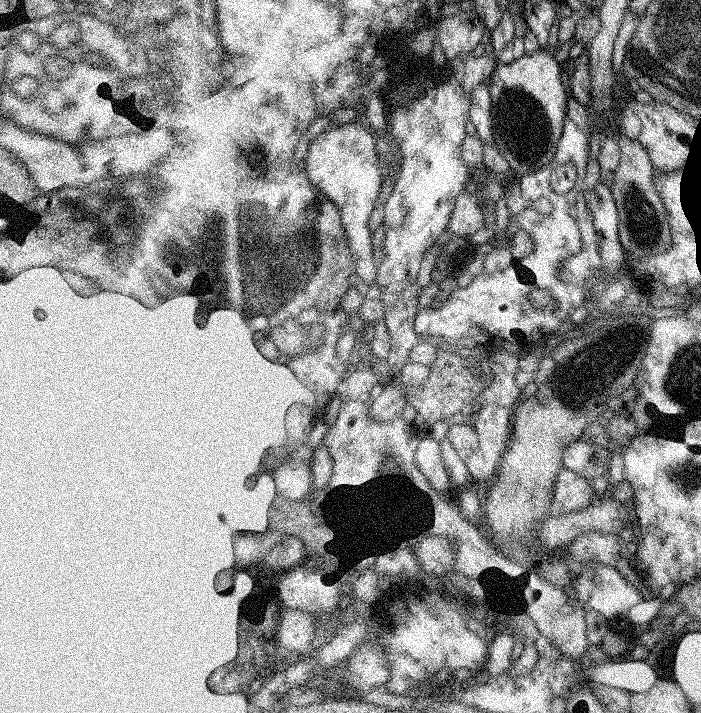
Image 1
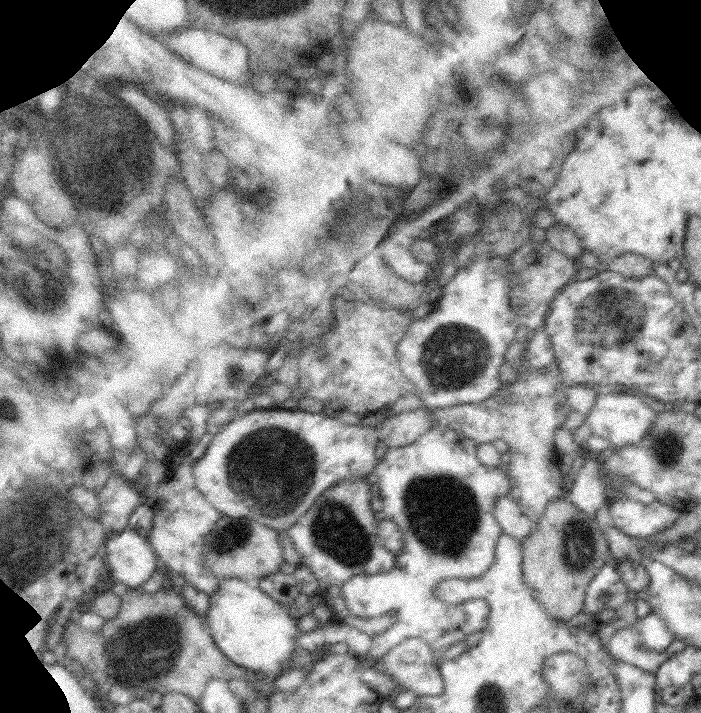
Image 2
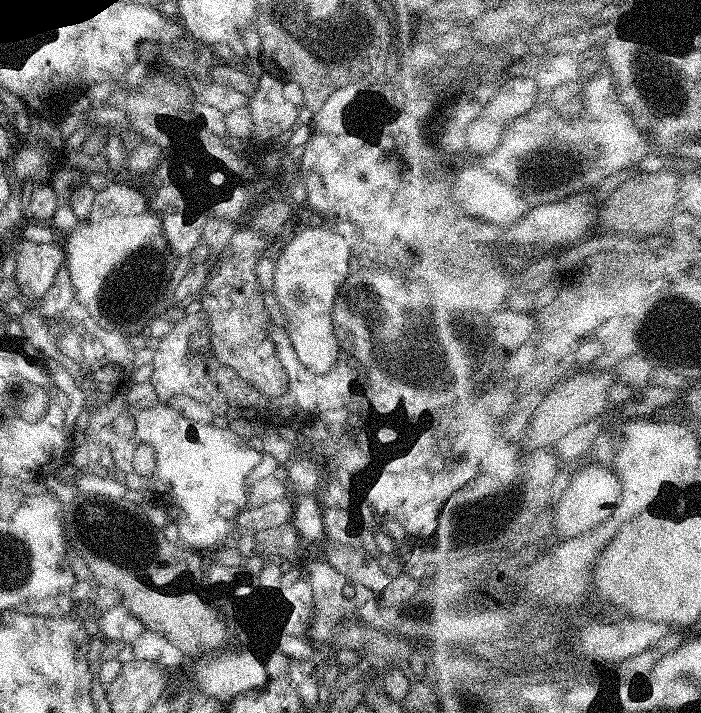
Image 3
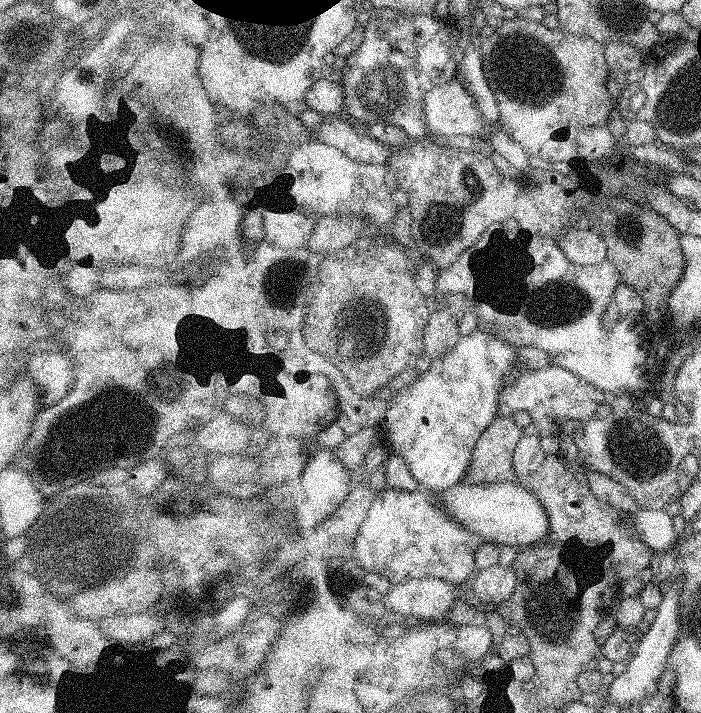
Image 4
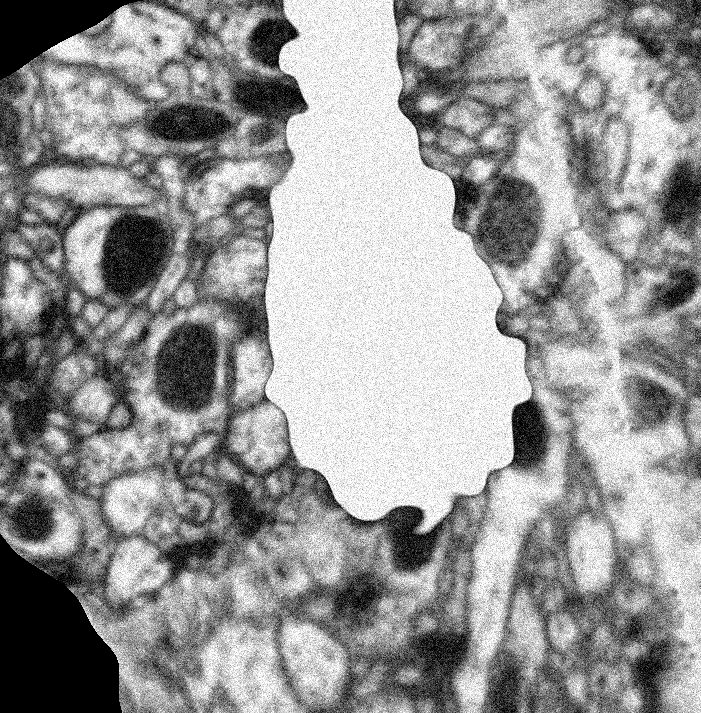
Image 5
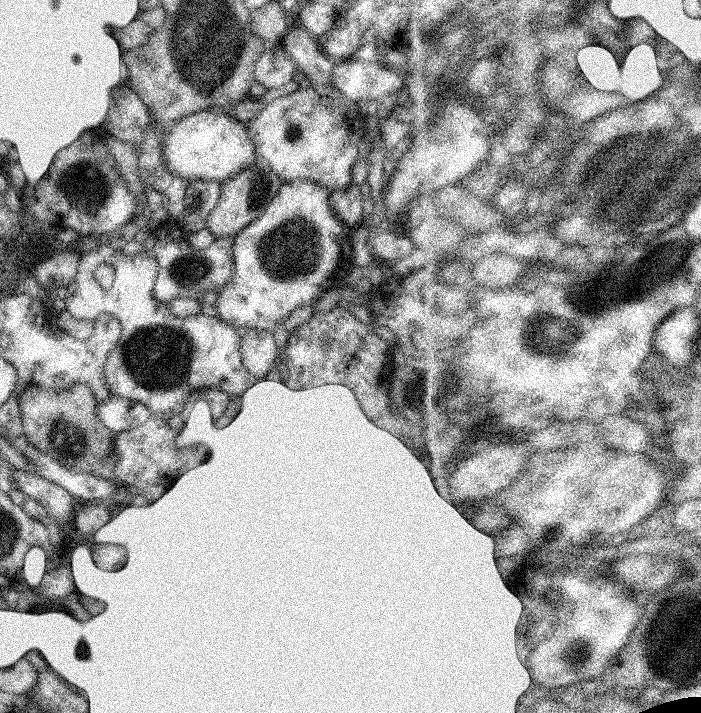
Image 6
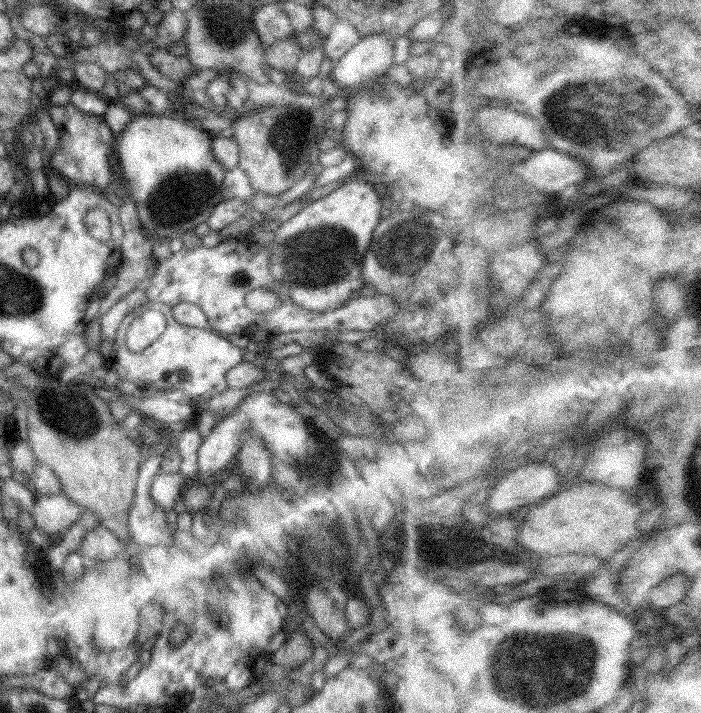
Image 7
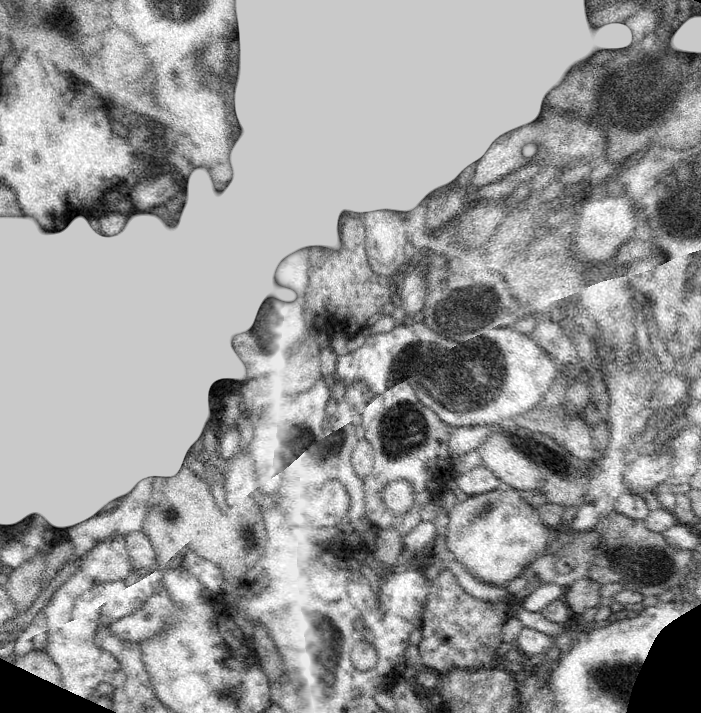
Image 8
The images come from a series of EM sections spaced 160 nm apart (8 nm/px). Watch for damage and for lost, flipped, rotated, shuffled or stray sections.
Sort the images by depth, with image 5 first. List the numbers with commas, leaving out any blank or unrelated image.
5, 1, 3, 7, 8, 2, 6, 4

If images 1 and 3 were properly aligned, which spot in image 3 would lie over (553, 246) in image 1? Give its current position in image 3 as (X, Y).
(121, 406)

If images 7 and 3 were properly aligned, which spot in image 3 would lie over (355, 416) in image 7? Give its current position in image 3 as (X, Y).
(400, 495)

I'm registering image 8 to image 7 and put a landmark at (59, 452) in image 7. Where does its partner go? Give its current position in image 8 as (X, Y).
(172, 532)

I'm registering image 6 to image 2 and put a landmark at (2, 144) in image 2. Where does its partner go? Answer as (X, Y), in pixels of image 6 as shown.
(699, 94)

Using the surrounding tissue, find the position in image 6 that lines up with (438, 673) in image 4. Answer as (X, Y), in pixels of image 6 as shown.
(331, 0)

